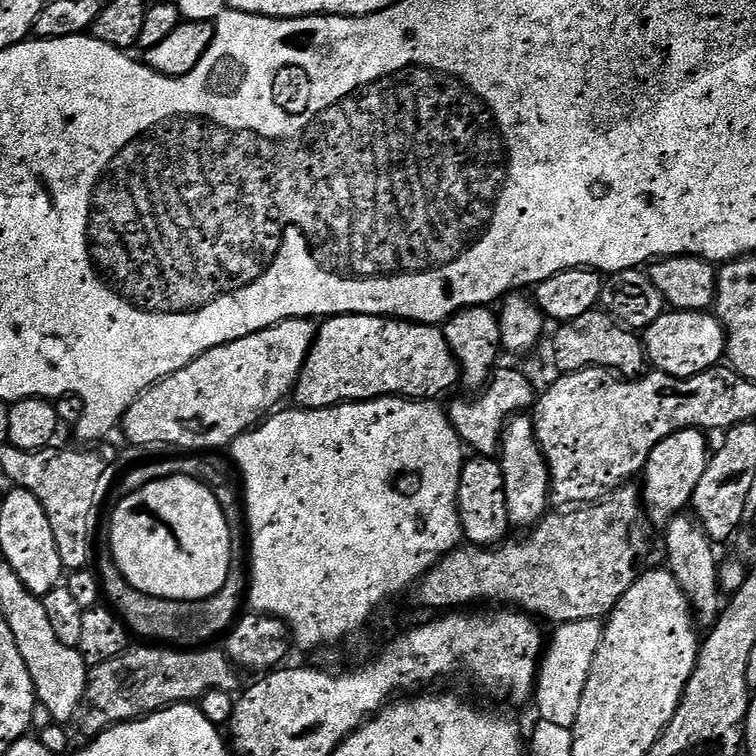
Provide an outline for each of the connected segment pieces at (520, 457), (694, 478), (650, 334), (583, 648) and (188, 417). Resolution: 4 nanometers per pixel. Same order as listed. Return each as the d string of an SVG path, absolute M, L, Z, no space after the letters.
M517 414L508 421L504 437L500 440L498 459L506 482L506 510L510 514L510 525L513 529L531 529L549 511L548 500L550 501L552 486L552 480L548 476L548 463L538 446L531 415Z
M683 428L670 434L650 454L642 473L642 503L646 515L653 525L667 525L673 516L679 516L691 505L692 495L702 474L706 474L710 447L703 431L699 428Z
M665 310L649 328L643 329L642 339L648 351L649 365L655 371L678 378L690 378L717 367L725 359L728 347L724 327L708 312Z
M583 620L561 624L554 630L556 632L553 638L551 636L537 669L534 705L539 712L539 719L567 728L572 728L577 721L594 654L598 654L598 646L601 644L603 625L601 620Z
M297 318L294 320L284 320L281 324L276 324L266 330L258 330L241 340L235 340L229 344L223 344L217 348L211 348L210 351L204 352L194 362L190 362L182 370L170 374L164 380L153 384L147 388L144 393L136 399L134 403L126 410L122 421L122 432L132 444L169 444L172 450L220 450L216 448L227 449L233 440L237 440L243 432L249 431L261 423L284 400L284 395L291 393L296 386L296 380L300 377L302 366L306 362L308 352L312 349L312 343L316 340L317 325L308 318Z

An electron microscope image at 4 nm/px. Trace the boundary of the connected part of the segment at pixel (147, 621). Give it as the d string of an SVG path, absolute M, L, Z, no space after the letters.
M172 454L169 460L152 460L149 464L140 464L128 473L121 475L118 480L118 492L121 497L137 492L152 480L160 480L163 476L189 476L200 480L216 495L222 506L222 514L226 514L230 534L232 535L232 565L230 574L226 578L226 586L218 590L210 598L201 600L167 600L146 594L134 586L122 574L116 565L111 551L104 550L99 553L98 575L102 596L110 605L113 612L123 620L129 633L145 636L145 641L159 642L164 646L204 646L215 636L223 637L231 629L245 607L248 589L250 587L250 533L246 519L246 509L242 499L242 488L238 483L237 473L227 459L219 460L216 454Z

